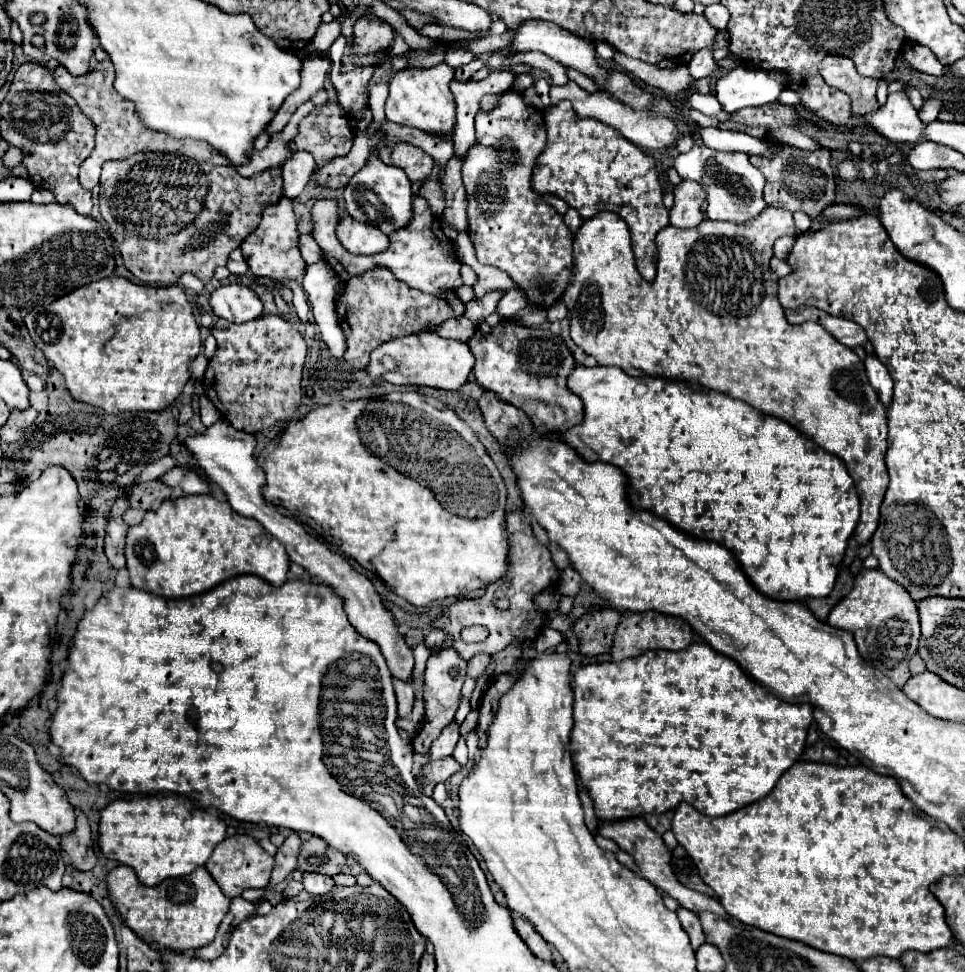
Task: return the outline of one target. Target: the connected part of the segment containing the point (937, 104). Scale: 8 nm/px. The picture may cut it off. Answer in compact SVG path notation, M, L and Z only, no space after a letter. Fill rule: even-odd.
M929 97L926 102L924 102L924 106L918 110L918 114L920 114L920 120L922 122L932 122L932 120L936 120L938 118L938 112L940 112L942 108L942 100L937 97Z

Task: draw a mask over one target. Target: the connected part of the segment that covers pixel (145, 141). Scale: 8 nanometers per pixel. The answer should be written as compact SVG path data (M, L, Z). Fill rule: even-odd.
M108 58L98 62L94 70L90 70L88 74L82 74L82 76L70 74L64 66L58 66L52 72L52 76L54 76L56 84L60 84L60 88L76 100L76 104L80 106L80 110L88 118L94 114L96 146L94 146L92 154L80 166L80 184L84 188L92 190L92 188L96 188L100 184L100 172L102 172L102 166L108 160L124 160L124 158L134 156L138 152L170 152L170 154L182 154L182 156L194 158L198 162L214 164L214 166L226 164L226 158L222 154L218 154L216 150L212 150L212 146L208 146L206 142L198 142L198 140L192 140L192 138L176 140L176 138L170 138L166 134L156 134L150 128L146 128L136 118L136 114L132 110L132 104L128 104L128 100L124 100L114 90L114 86L112 86L112 82L114 82L114 66L112 66L112 62Z

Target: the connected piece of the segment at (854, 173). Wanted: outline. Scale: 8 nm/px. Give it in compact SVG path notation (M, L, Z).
M846 158L846 160L840 160L838 162L838 176L842 178L842 180L846 180L846 182L850 182L850 180L856 180L858 178L858 164L856 164L856 160L852 160L852 158Z

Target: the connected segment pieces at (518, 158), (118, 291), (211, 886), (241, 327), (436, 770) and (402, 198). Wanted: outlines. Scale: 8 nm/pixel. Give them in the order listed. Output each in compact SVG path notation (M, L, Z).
M504 92L492 112L480 110L476 114L476 144L468 150L462 166L462 180L468 196L468 236L476 248L478 262L508 272L516 288L528 298L528 304L542 310L560 300L572 276L572 232L562 216L546 204L538 192L532 192L532 168L544 142L546 130L542 114L530 108L520 94Z
M110 276L110 278L104 278L100 282L86 284L84 288L76 288L70 294L66 294L60 300L48 304L42 310L30 310L26 314L26 318L24 318L24 322L26 322L26 328L28 328L36 348L40 348L44 352L44 356L52 362L52 366L62 374L70 396L74 400L78 400L78 402L86 402L86 404L92 404L96 408L102 408L108 414L120 414L120 412L126 412L126 410L164 410L168 404L172 404L182 394L186 382L190 380L188 360L194 358L200 352L200 346L202 346L202 342L200 342L200 326L196 322L192 302L186 298L186 292L184 292L182 286L168 286L168 288L166 286L164 288L142 286L142 284L130 282L128 278L122 278L122 276Z
M116 866L108 874L108 888L120 916L144 942L180 952L198 950L200 946L210 944L232 902L224 896L224 892L220 892L220 886L212 880L212 876L208 876L204 866L196 868L190 876L168 878L152 888L140 884L132 868Z
M260 316L244 324L220 318L212 328L212 336L218 348L208 364L202 388L222 414L222 420L252 434L288 422L296 414L302 396L300 382L306 356L302 334L282 316Z
M446 756L446 758L442 758L442 760L434 760L432 764L426 766L426 776L428 776L428 778L424 778L424 784L420 784L422 792L424 792L426 796L430 796L432 790L434 790L434 786L436 786L438 782L446 782L446 780L448 780L454 772L458 772L458 770L462 770L462 766L456 762L454 756Z
M370 154L368 162L344 186L344 200L346 210L354 220L378 226L386 234L406 226L412 218L412 188L408 176L402 168L384 164L376 154Z

